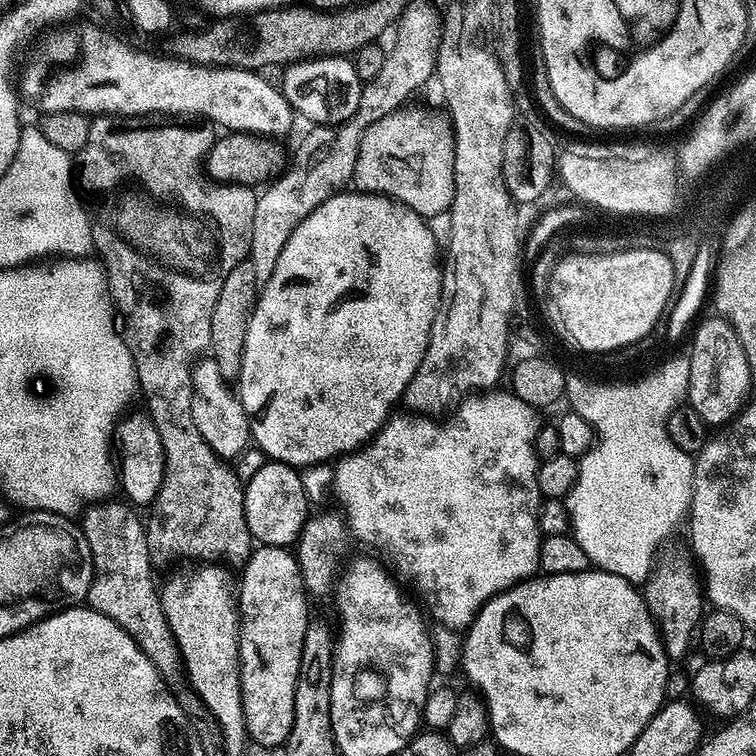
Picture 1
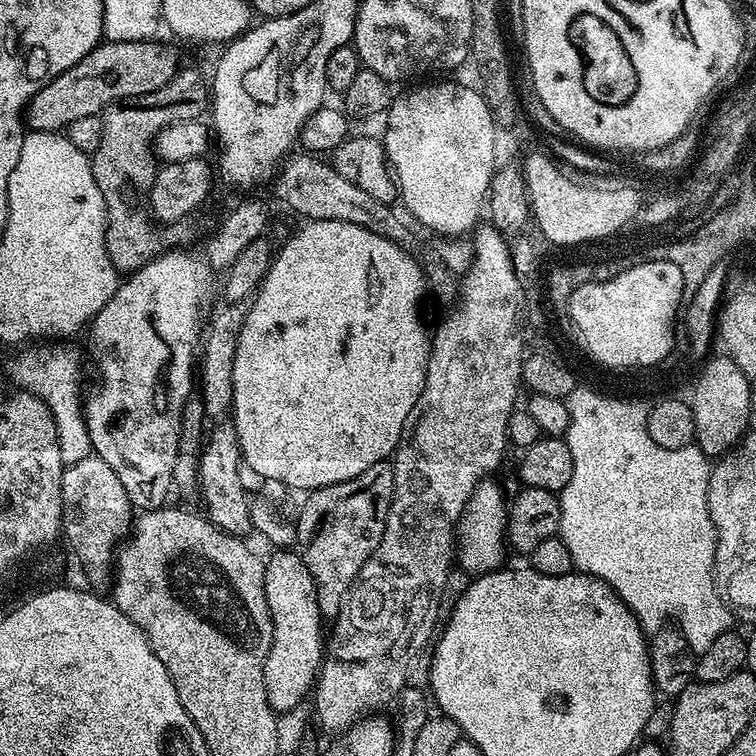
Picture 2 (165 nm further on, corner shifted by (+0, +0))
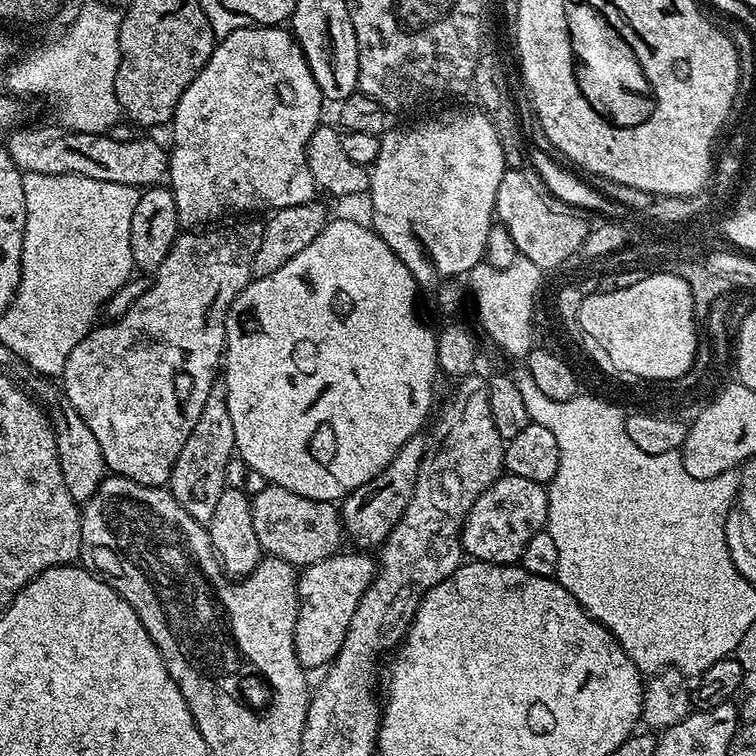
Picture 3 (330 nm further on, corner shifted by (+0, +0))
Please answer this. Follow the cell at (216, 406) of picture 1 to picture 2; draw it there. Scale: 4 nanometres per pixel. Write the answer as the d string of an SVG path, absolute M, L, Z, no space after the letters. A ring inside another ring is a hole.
M220 422L216 429L203 441L198 457L198 485L200 496L204 499L203 511L209 522L231 536L247 537L253 531L250 516L250 496L244 492L238 480L238 464L242 461L240 439L235 423Z

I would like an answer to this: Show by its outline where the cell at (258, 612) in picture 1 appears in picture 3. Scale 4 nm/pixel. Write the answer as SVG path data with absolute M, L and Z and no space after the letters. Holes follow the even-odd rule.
M341 550L330 558L307 565L299 573L296 585L298 586L298 595L300 595L300 609L294 626L294 650L298 654L298 662L306 670L320 667L323 669L332 663L338 650L342 650L346 630L350 630L350 618L354 618L354 610L358 610L358 602L362 602L362 594L366 594L370 582L376 576L377 561L373 557L371 560L368 557L371 555L365 554L363 551L351 551Z

